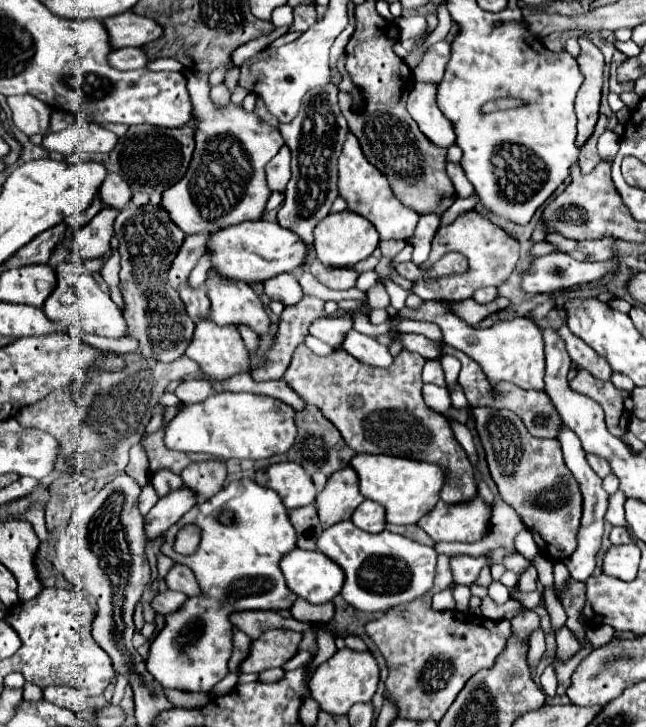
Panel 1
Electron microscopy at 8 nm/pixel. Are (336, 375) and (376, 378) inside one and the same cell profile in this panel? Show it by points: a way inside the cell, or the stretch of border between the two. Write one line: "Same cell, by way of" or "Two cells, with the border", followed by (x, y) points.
Same cell, by way of (350, 388), (376, 384)

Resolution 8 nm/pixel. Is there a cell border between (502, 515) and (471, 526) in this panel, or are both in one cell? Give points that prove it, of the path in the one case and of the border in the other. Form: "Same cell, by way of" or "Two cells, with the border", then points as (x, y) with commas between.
Two cells, with the border (436, 543), (475, 543), (479, 540), (484, 539), (485, 534), (487, 534), (490, 528), (492, 509)

